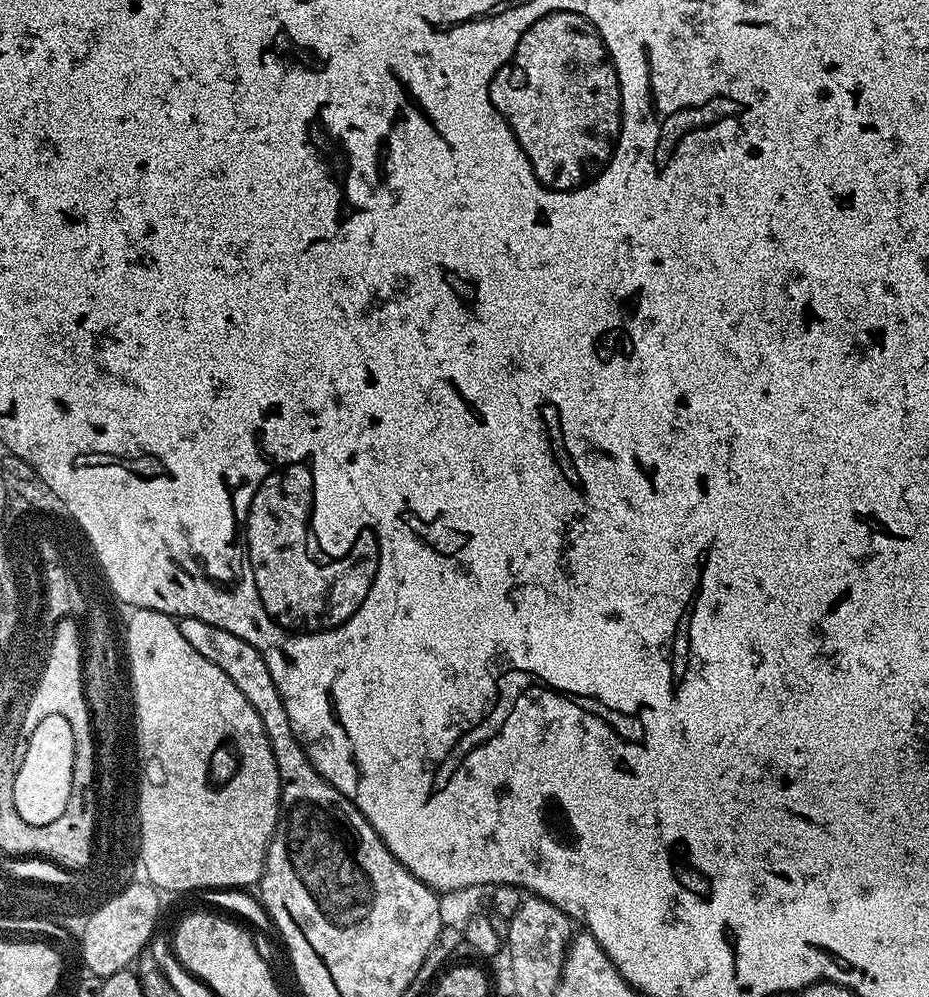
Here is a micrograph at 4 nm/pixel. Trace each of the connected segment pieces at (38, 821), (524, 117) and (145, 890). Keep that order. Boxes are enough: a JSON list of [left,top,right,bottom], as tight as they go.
[[10,713,74,827],[490,12,628,192],[78,882,161,976]]

